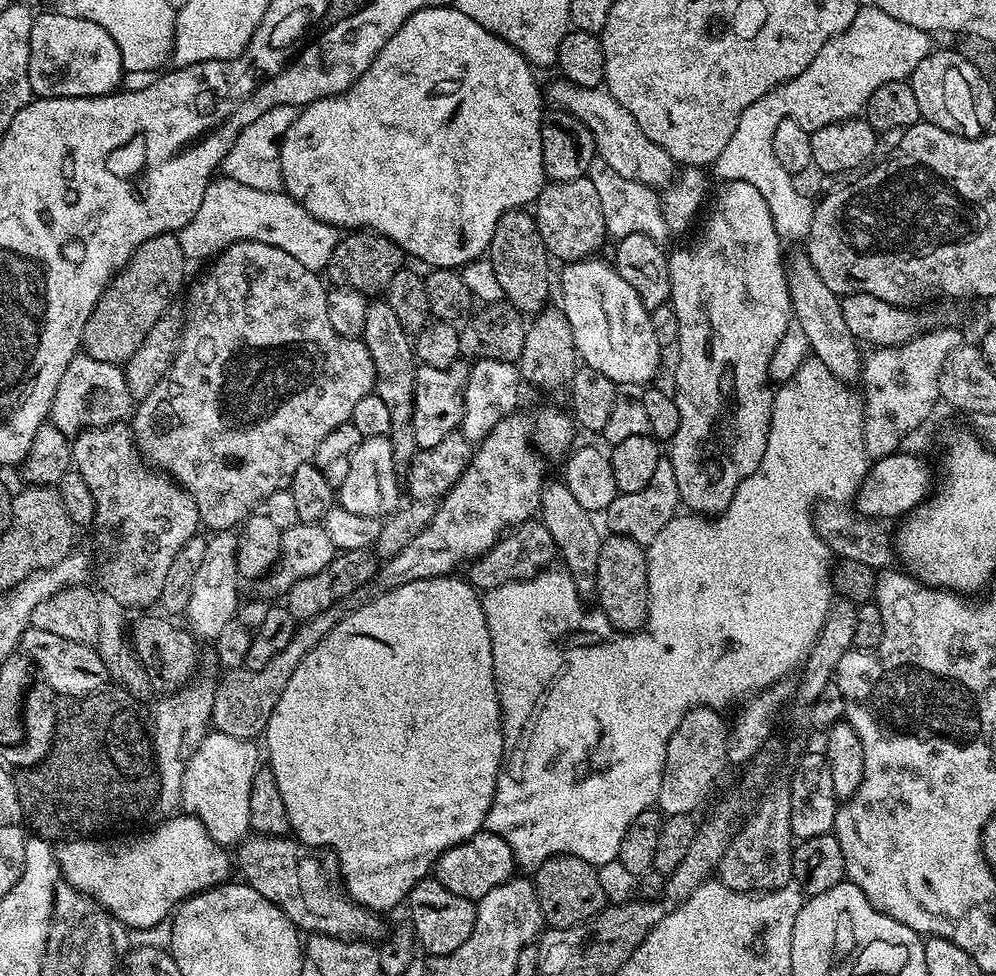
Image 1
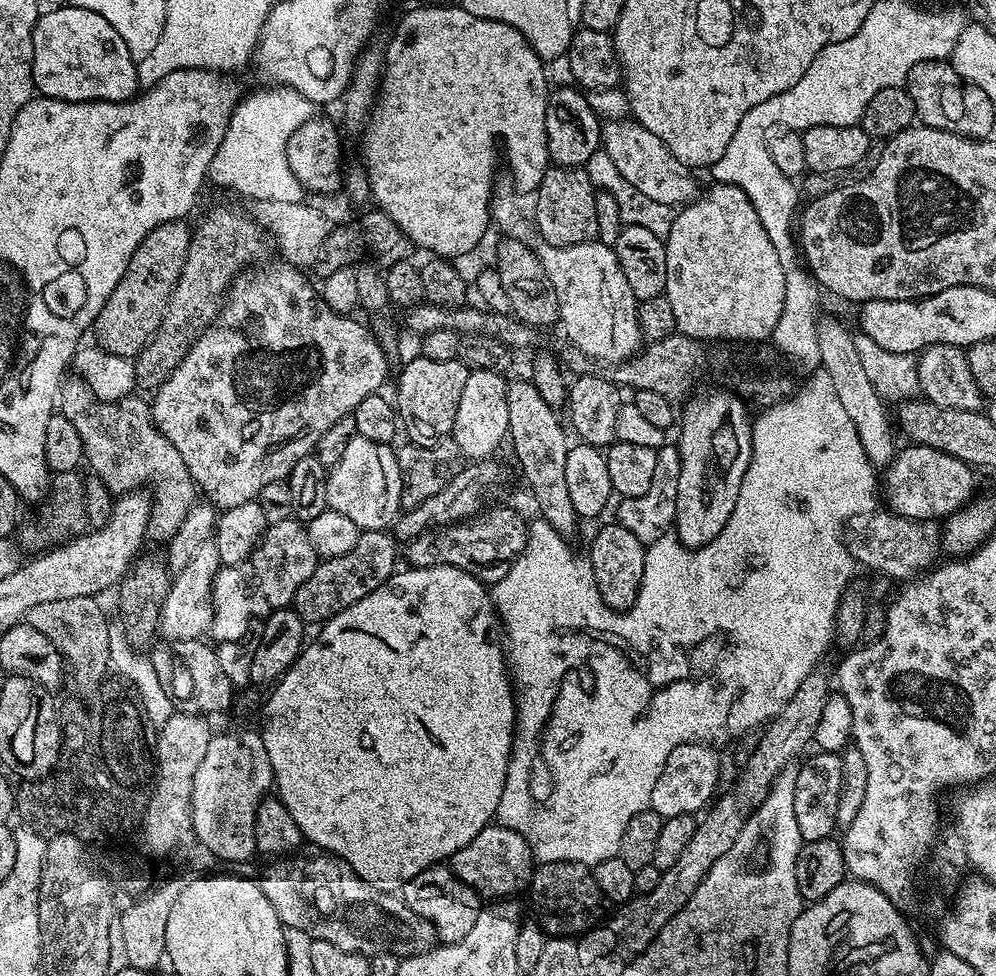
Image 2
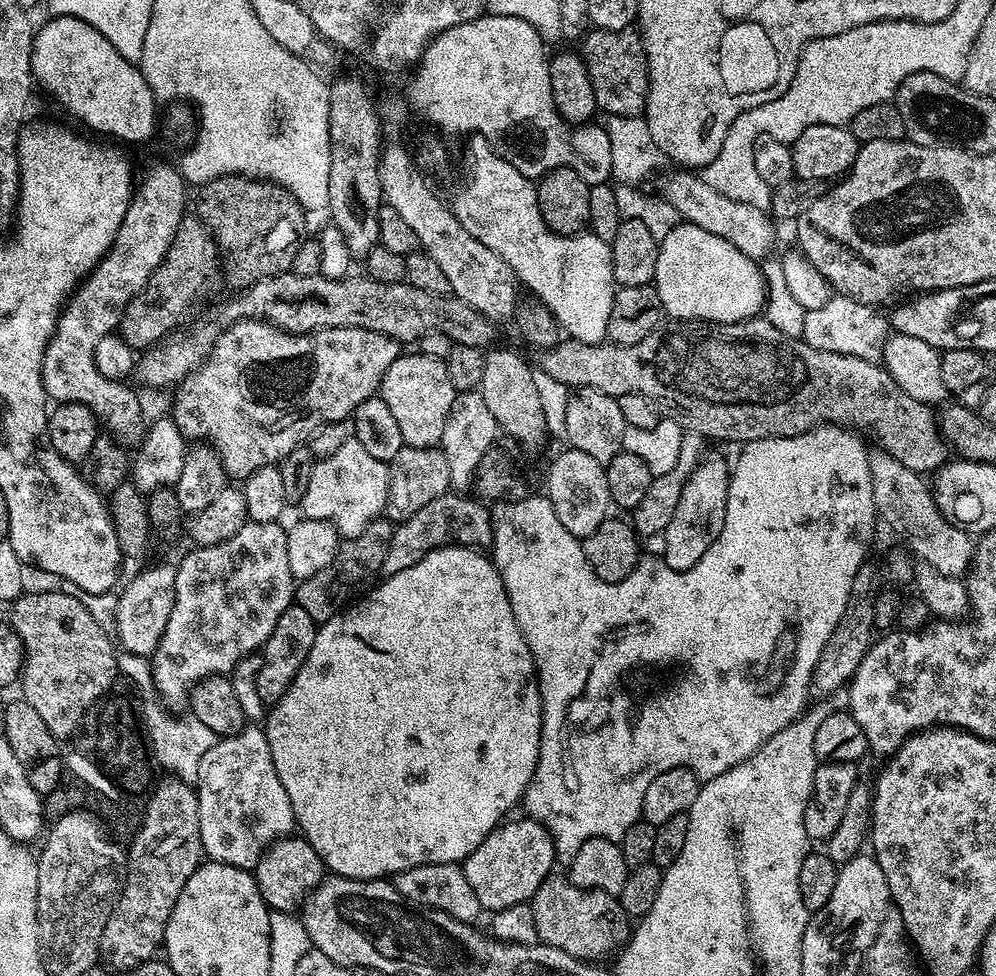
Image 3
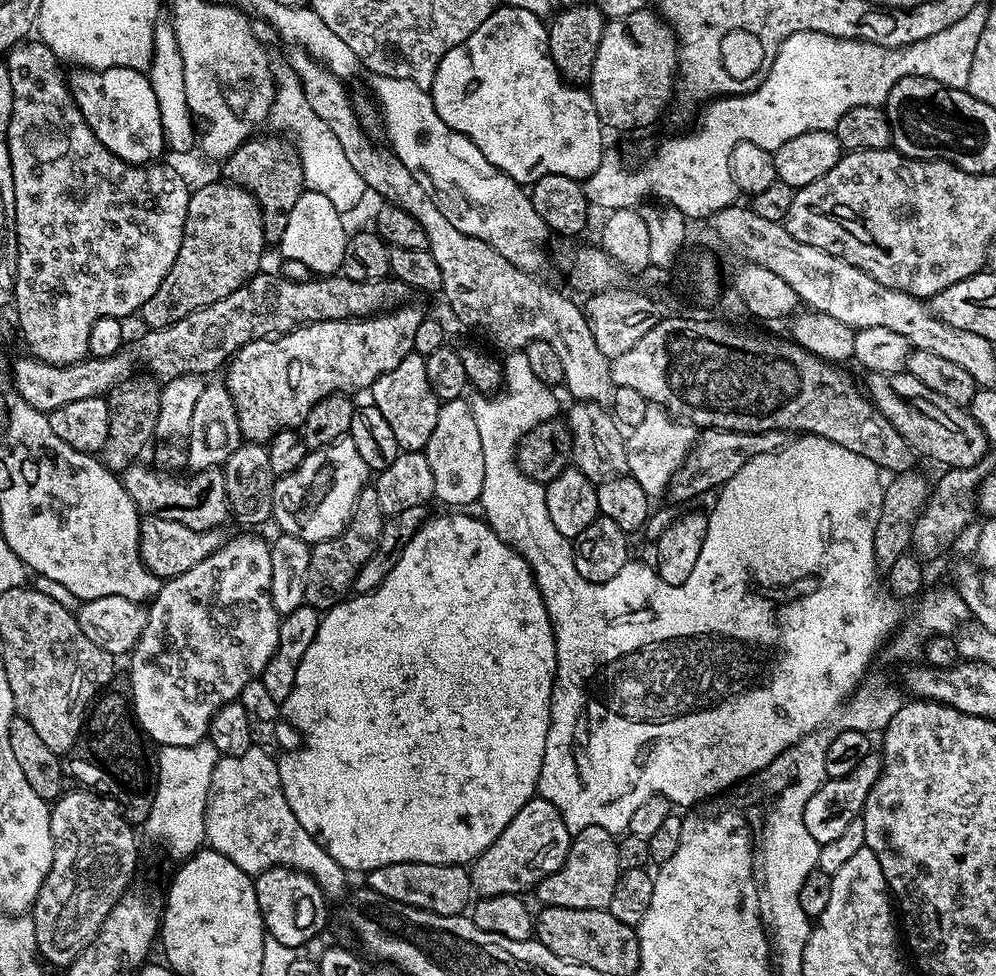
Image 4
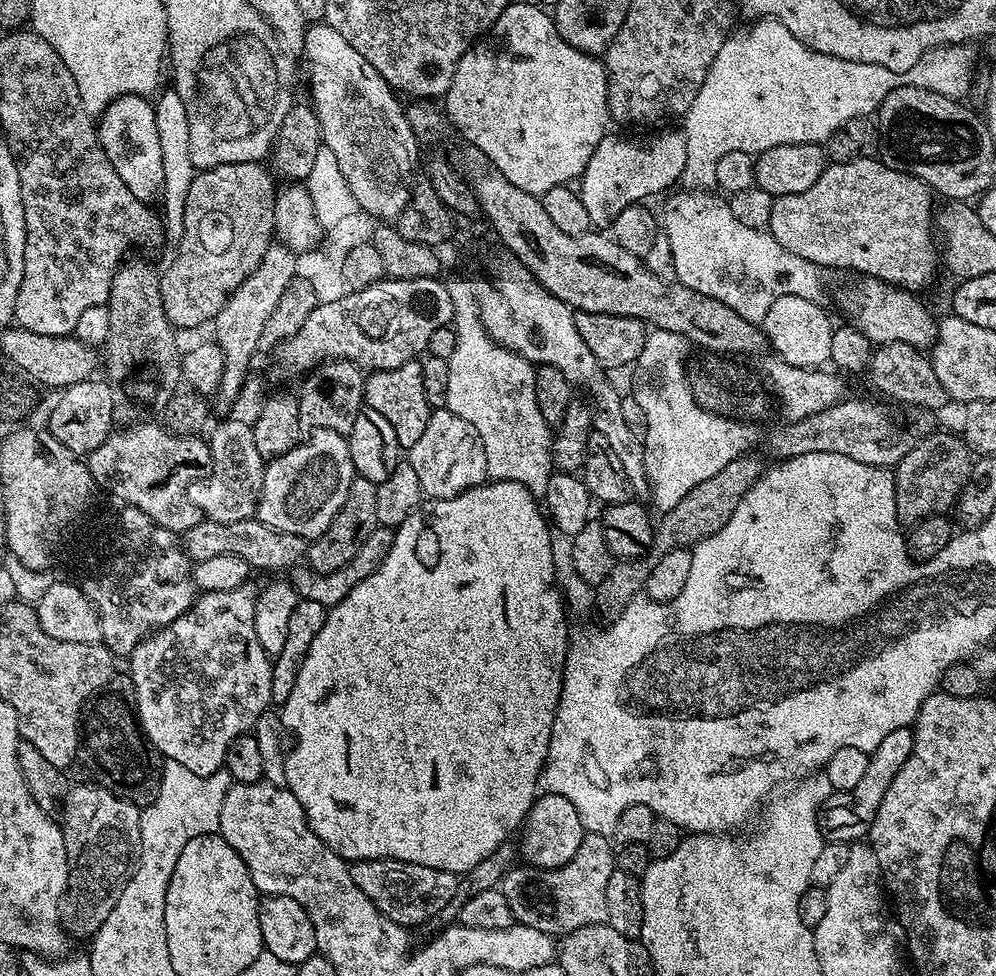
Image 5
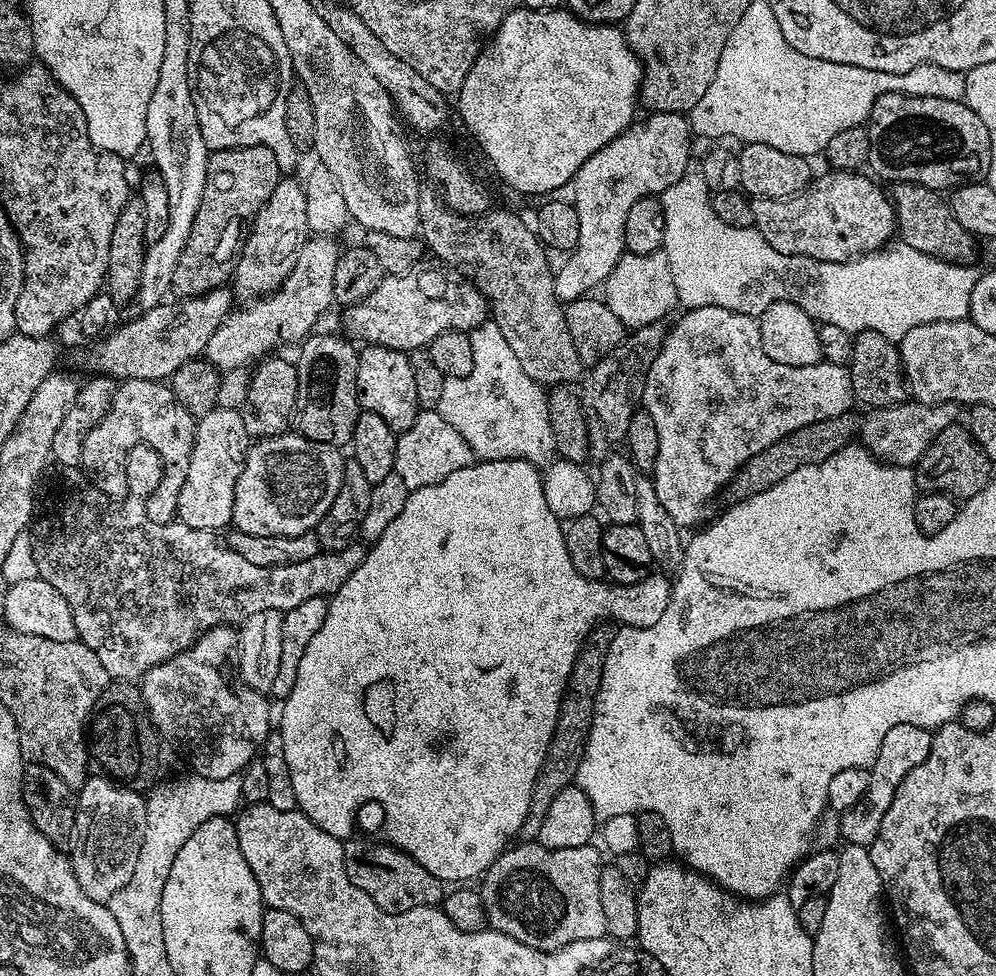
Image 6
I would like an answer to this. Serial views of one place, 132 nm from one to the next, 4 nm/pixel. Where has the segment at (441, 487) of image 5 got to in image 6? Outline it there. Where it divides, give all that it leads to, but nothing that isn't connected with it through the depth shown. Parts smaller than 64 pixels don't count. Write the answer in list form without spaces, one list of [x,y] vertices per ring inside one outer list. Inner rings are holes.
[[[421,410],[414,418],[414,426],[397,435],[394,471],[409,490],[434,486],[434,482],[442,482],[446,474],[454,474],[454,470],[462,470],[473,462],[472,447],[454,426],[450,426],[450,422],[446,422],[446,418],[440,416],[439,411]]]

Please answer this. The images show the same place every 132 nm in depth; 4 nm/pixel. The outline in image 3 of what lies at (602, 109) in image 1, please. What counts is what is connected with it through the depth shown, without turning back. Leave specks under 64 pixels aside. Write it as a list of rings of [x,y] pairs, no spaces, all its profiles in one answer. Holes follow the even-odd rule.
[[[672,171],[676,172],[670,173],[661,182],[658,192],[666,202],[670,202],[670,206],[678,210],[681,221],[702,226],[702,230],[710,230],[710,234],[718,234],[720,238],[734,242],[734,246],[738,246],[738,250],[742,250],[742,254],[752,260],[763,261],[763,256],[771,250],[772,243],[776,240],[776,232],[772,229],[773,221],[765,209],[755,208],[746,202],[734,202],[734,198],[718,194],[718,190],[714,190],[714,186],[710,186],[710,182],[706,182],[703,175],[695,171]]]

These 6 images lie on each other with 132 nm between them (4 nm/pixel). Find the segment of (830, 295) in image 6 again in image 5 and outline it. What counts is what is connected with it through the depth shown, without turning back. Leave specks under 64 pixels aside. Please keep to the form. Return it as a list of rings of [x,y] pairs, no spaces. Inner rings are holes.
[[[676,190],[668,198],[664,216],[662,212],[662,235],[670,242],[676,280],[680,283],[730,306],[757,325],[780,295],[821,299],[824,292],[821,269],[778,246],[771,232],[742,226],[723,195],[712,190]]]

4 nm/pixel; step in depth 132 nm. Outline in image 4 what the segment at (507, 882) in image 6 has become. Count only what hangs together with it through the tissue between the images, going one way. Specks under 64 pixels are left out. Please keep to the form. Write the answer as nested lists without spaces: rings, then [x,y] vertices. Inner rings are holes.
[[[586,826],[586,830],[573,835],[572,845],[566,854],[566,862],[554,874],[542,878],[542,882],[534,889],[534,895],[546,908],[554,906],[564,906],[574,910],[607,908],[621,871],[617,837],[602,830],[602,826]]]

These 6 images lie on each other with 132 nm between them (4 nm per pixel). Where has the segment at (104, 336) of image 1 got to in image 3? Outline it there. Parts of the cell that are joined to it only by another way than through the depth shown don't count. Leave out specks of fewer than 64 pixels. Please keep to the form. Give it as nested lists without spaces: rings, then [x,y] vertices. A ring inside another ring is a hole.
[[[186,214],[178,226],[178,234],[174,234],[170,250],[166,250],[166,258],[162,258],[158,270],[150,274],[146,286],[132,299],[130,306],[126,306],[120,319],[118,334],[137,350],[147,350],[159,345],[169,333],[181,327],[180,319],[191,310],[196,295],[215,274],[216,264],[218,268],[218,249],[212,233],[199,216]]]

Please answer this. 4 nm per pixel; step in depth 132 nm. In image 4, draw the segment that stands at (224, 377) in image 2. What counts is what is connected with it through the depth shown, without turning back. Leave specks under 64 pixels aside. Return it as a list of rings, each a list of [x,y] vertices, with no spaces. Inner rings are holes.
[[[401,306],[393,308],[387,314],[362,316],[354,320],[323,320],[313,324],[304,324],[292,332],[286,332],[266,340],[252,340],[250,343],[240,347],[227,365],[226,373],[228,372],[228,377],[226,377],[226,383],[238,410],[241,437],[248,442],[267,442],[280,432],[299,429],[303,425],[305,418],[310,414],[310,410],[314,410],[314,406],[318,402],[322,402],[322,398],[333,394],[357,394],[356,392],[362,391],[363,388],[364,391],[371,389],[373,382],[382,374],[386,374],[386,370],[394,370],[394,366],[398,366],[398,362],[402,362],[402,358],[413,355],[414,334],[417,332],[418,326],[426,319],[426,316],[425,313],[420,313],[418,309],[408,307]]]

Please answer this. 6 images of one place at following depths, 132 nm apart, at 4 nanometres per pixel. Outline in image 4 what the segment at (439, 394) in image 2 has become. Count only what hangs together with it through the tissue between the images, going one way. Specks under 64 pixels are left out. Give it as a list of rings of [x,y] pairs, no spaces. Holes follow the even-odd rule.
[[[413,354],[402,358],[394,370],[386,370],[386,374],[373,382],[370,395],[372,405],[382,410],[382,418],[386,418],[390,430],[394,430],[400,451],[423,452],[430,442],[430,434],[434,434],[434,425],[438,423],[442,403],[430,386],[430,378],[426,376],[424,357]]]

